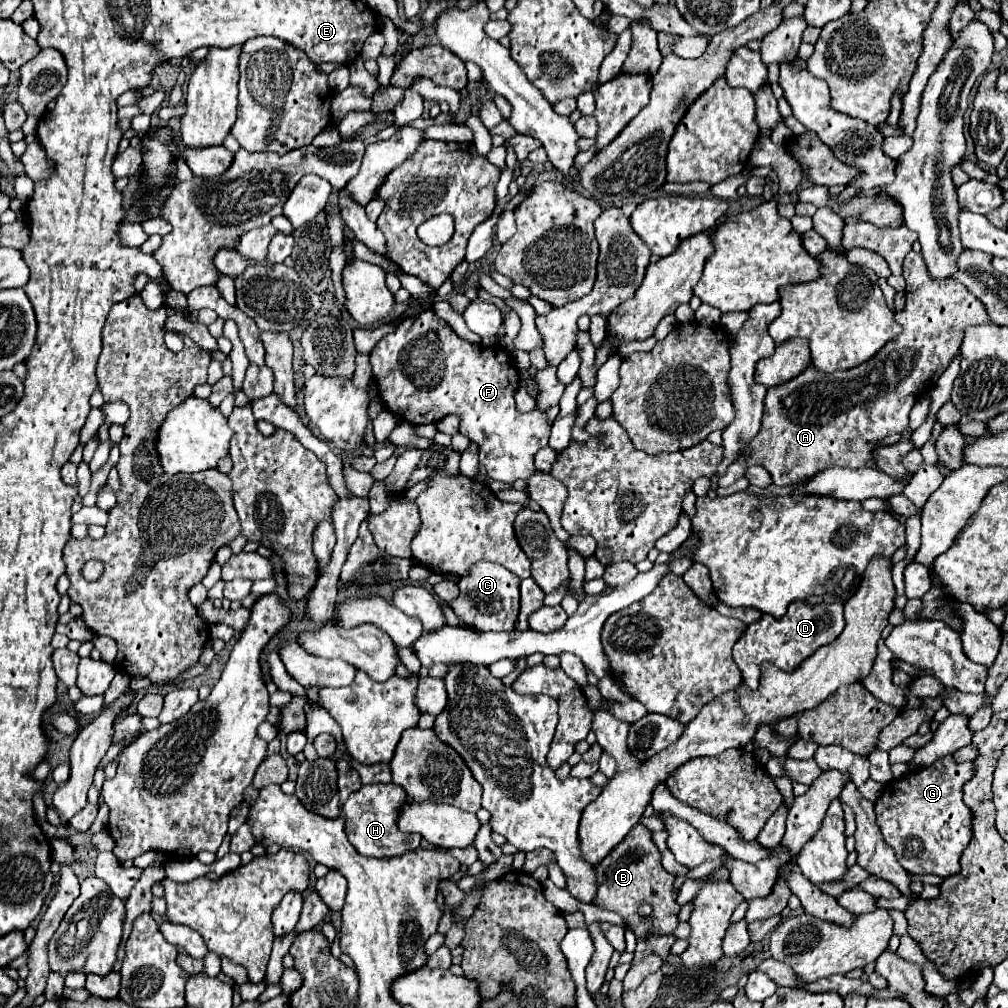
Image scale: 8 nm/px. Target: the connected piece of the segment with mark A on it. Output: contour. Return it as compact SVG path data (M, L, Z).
M916 251L904 259L904 279L906 307L896 313L902 333L862 367L830 375L808 367L788 383L768 389L760 433L718 479L720 487L730 487L752 465L764 467L778 487L810 479L826 467L876 467L874 451L882 447L880 439L892 433L900 433L904 439L912 437L908 415L916 399L930 391L946 371L960 349L966 327L986 323L988 313L982 301L974 299L956 279L930 279L924 259Z

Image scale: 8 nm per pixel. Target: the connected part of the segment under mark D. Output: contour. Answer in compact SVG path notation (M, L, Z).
M794 601L788 607L788 613L782 619L774 619L772 615L762 615L758 623L748 625L744 635L734 645L734 663L740 667L744 683L750 689L758 689L760 675L762 675L762 663L772 663L778 669L790 673L796 667L800 667L816 649L832 643L838 639L838 635L844 629L844 617L842 617L842 603L822 603L816 607L806 605L804 601Z

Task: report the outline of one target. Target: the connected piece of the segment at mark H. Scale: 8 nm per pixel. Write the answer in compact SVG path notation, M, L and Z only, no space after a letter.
M394 783L362 785L342 805L342 815L346 819L346 833L350 843L362 855L374 855L374 857L394 857L418 849L422 837L398 829L398 815L402 807L406 807L406 803L408 803L406 791L402 791L402 787Z

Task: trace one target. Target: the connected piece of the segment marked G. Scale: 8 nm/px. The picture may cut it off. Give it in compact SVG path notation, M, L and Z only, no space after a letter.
M952 757L938 759L930 767L910 771L906 775L906 781L902 783L902 789L898 791L898 779L888 783L876 801L876 817L878 825L882 829L884 841L894 849L898 863L908 871L908 873L932 873L942 879L956 875L960 871L960 855L970 843L972 835L972 813L962 801L962 785L974 775L974 765L968 763L954 763Z

